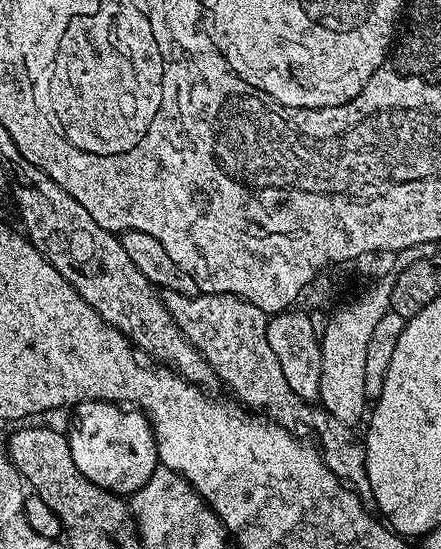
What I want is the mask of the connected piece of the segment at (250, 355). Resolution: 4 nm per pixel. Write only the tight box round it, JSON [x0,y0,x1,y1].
[161,291,371,502]

